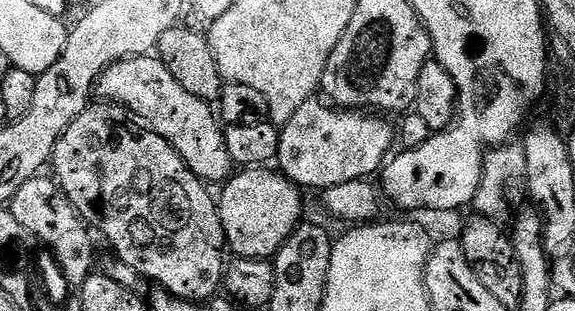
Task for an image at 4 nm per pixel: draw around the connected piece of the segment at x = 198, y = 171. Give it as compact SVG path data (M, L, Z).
M155 55L130 56L110 63L101 72L94 85L105 101L120 104L128 109L137 121L143 122L173 148L194 175L212 186L220 186L229 179L230 161L224 148L224 128L212 113L213 105L194 98L174 82L170 70L162 66Z

